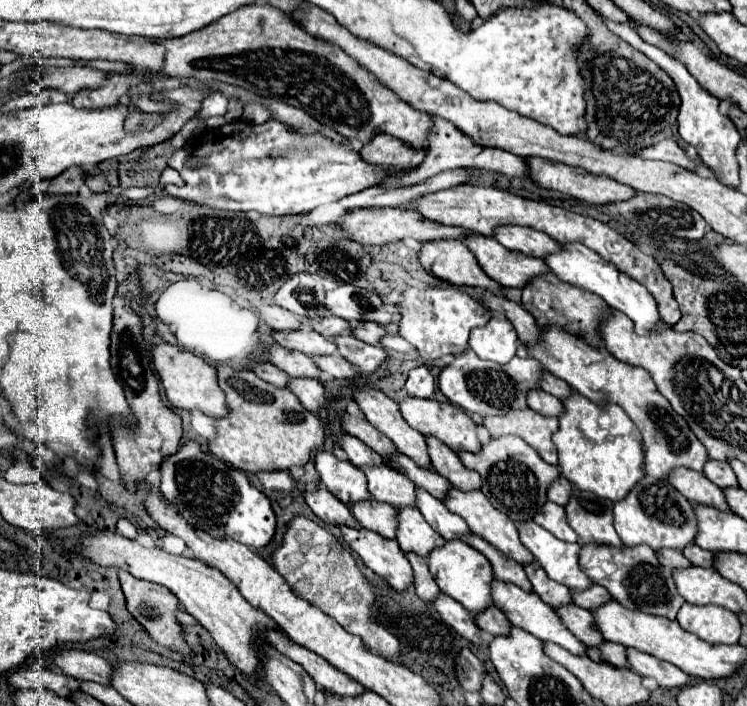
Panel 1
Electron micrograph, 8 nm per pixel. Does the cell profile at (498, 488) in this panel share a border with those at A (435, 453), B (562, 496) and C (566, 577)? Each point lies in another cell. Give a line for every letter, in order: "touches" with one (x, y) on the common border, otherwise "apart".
A: touches (470, 468)
B: touches (548, 487)
C: touches (524, 521)

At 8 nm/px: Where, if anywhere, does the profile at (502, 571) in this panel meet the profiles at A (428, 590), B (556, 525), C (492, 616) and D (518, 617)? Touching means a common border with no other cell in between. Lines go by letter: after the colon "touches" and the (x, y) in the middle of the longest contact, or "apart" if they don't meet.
A: apart
B: apart
C: apart
D: touches (512, 583)

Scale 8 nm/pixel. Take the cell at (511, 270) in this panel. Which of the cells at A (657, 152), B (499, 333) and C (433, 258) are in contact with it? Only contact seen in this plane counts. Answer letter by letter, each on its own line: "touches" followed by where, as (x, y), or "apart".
A: apart
B: apart
C: touches (480, 266)

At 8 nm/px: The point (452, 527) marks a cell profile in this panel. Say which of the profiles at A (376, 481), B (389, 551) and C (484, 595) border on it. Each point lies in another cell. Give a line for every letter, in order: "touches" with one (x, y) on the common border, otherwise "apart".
A: touches (415, 496)
B: apart
C: touches (452, 539)

